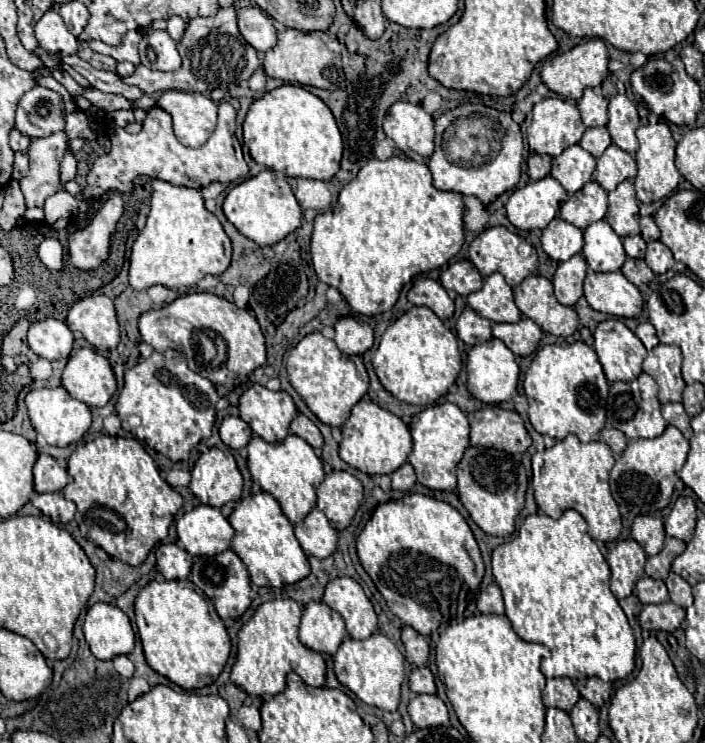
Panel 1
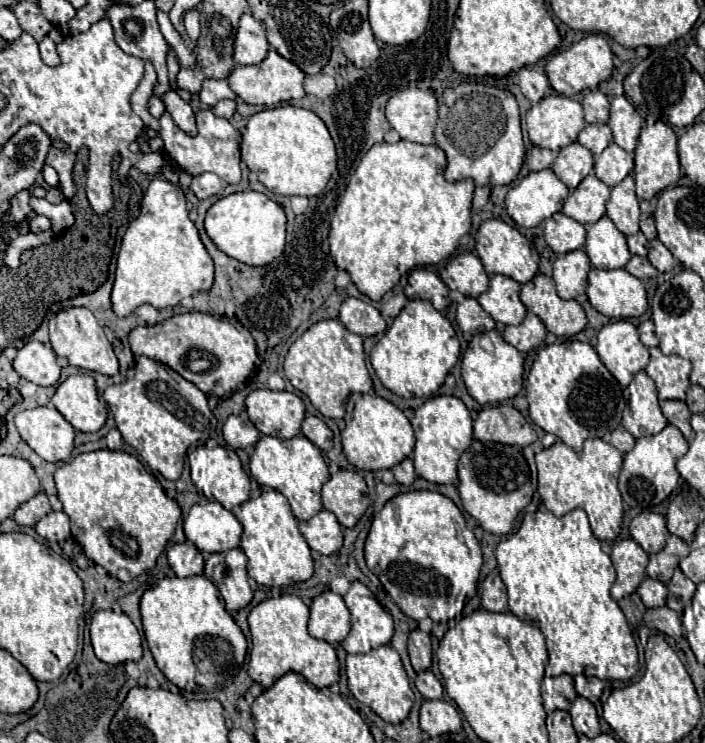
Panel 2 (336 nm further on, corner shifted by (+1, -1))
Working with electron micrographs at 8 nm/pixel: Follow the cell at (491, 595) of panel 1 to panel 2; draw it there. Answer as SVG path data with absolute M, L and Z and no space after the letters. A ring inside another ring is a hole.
M498 569L490 571L488 577L482 581L482 607L488 611L508 611L508 601L506 601L506 585L500 579Z

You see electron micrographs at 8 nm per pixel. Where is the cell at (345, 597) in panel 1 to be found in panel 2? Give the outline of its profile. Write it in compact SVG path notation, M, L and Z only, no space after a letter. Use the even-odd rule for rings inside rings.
M354 581L344 601L352 613L352 631L342 641L346 653L368 653L374 647L390 643L394 635L392 615L376 601L366 585Z

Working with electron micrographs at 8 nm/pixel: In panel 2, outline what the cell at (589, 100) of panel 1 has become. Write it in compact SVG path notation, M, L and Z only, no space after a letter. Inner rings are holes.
M588 91L582 99L582 107L586 113L586 123L606 123L608 121L608 97L602 91Z

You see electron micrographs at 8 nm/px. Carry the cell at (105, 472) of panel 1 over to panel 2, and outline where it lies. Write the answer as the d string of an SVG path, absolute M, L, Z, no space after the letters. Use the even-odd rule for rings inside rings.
M98 449L92 453L82 453L72 461L60 465L54 473L54 481L58 489L58 499L64 505L64 513L70 517L72 537L82 547L84 555L92 563L104 567L110 577L116 577L124 583L132 581L134 577L156 565L158 555L164 551L166 543L174 535L176 523L182 517L178 503L164 493L158 479L148 473L136 457L124 451Z

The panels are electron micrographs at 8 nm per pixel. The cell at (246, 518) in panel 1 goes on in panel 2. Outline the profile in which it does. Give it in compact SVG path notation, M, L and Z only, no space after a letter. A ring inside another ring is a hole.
M264 491L260 497L242 503L236 511L236 519L244 527L240 547L248 557L248 575L258 585L280 587L312 577L314 561L310 557L310 547L298 531L298 521L282 493Z

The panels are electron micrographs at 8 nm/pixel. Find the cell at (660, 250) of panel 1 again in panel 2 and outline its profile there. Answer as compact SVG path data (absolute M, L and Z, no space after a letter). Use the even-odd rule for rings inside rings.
M654 239L654 241L650 243L648 259L650 259L650 263L652 263L660 273L672 271L672 267L674 267L674 257L672 257L672 253L670 253L658 239Z

